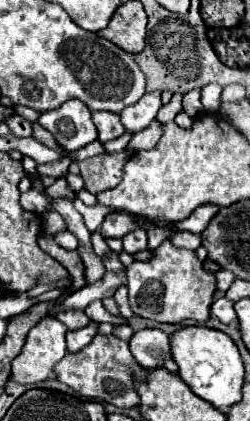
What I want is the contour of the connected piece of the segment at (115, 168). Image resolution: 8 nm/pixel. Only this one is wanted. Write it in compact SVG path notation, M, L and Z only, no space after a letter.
M101 153L97 157L85 159L79 163L81 177L85 179L85 189L91 193L99 193L105 189L113 189L123 175L123 165L127 163L129 153Z

